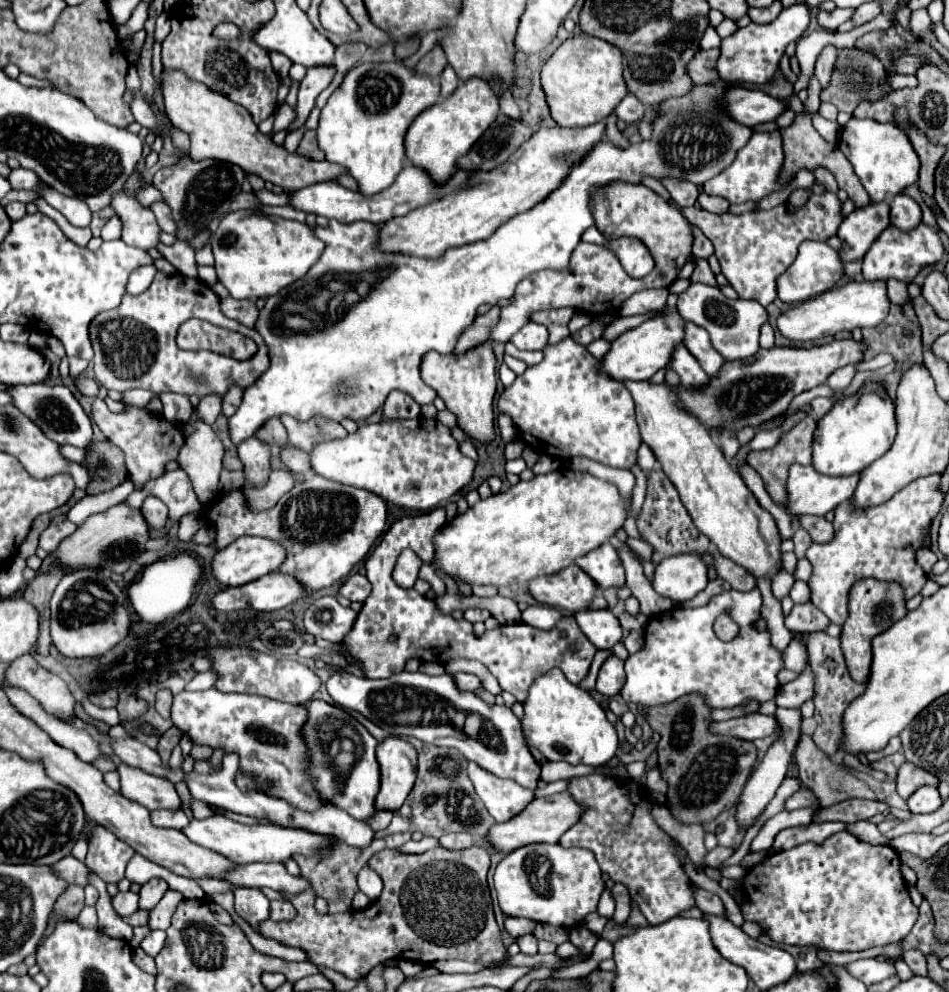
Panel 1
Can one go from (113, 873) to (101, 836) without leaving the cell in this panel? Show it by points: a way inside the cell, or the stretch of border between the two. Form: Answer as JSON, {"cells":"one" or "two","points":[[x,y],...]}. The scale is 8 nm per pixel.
{"cells":"one","points":[[112,867]]}

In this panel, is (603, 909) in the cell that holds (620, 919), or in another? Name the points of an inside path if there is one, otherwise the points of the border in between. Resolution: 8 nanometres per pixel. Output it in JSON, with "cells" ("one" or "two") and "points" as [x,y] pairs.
{"cells":"two","points":[[610,890],[616,905],[614,915],[611,918]]}

